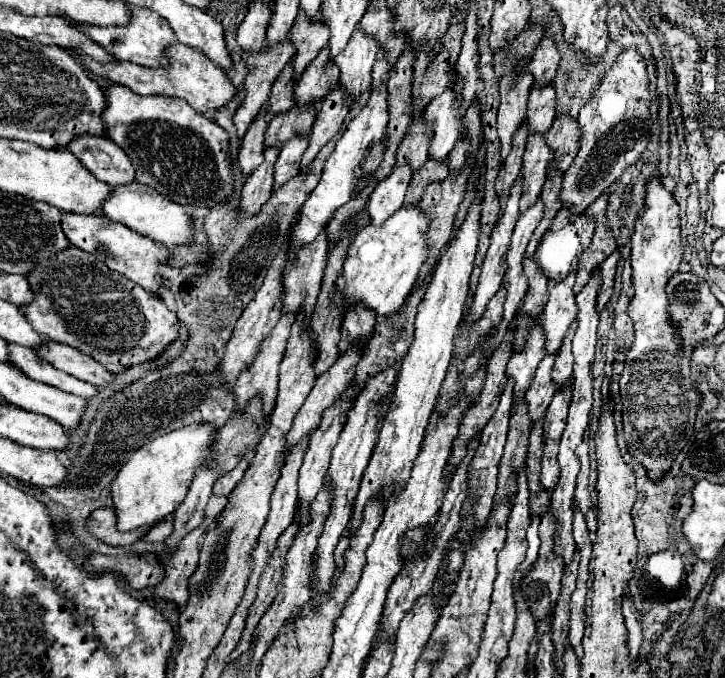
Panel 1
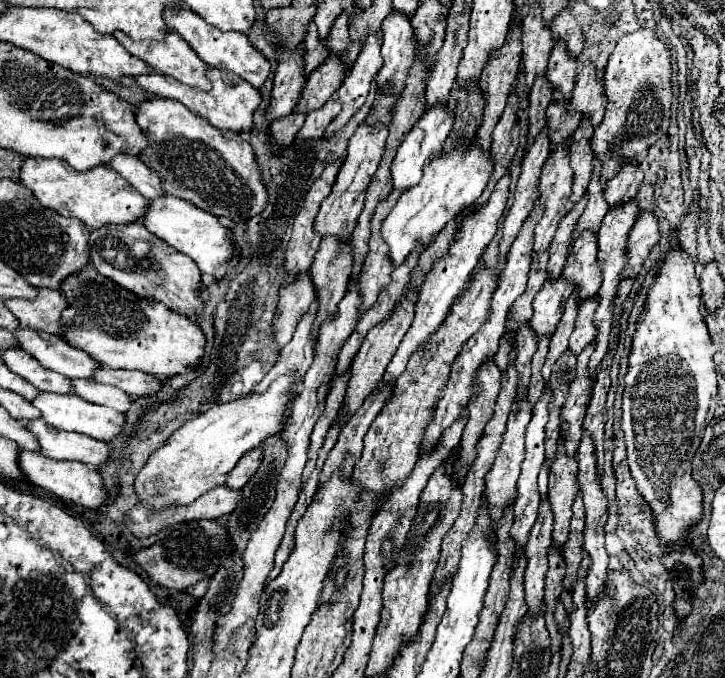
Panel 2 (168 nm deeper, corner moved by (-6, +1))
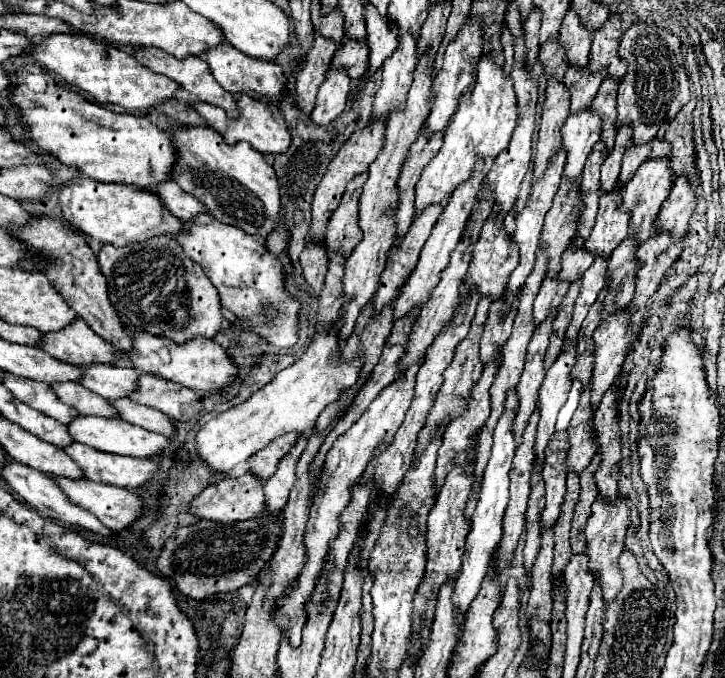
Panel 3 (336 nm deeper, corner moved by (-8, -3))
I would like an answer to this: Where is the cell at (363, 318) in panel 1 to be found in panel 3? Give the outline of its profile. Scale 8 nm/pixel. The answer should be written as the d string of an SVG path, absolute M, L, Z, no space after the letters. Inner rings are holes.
M421 128L419 140L409 150L409 158L403 164L403 170L397 182L399 208L395 210L395 220L397 220L395 242L399 242L401 236L405 236L405 232L409 230L409 222L413 220L413 214L415 214L415 186L421 178L423 168L437 156L439 148L443 146L443 136L445 136L445 130L437 134L429 134Z

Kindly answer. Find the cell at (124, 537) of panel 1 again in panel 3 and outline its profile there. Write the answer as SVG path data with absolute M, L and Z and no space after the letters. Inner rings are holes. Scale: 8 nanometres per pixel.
M245 474L239 478L223 478L209 488L205 488L191 504L191 514L217 520L217 522L237 522L237 520L251 520L265 512L265 494L263 494L263 480L255 474Z

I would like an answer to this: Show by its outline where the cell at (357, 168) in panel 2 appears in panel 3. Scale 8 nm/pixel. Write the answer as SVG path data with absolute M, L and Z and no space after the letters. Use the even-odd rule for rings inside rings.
M411 32L399 36L399 48L383 62L383 82L375 94L373 116L387 116L395 108L405 106L407 90L413 80L413 70L417 66L417 40Z

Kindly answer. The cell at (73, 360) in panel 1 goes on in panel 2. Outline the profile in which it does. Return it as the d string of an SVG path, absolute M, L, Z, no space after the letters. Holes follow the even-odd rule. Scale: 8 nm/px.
M99 366L93 374L95 382L117 386L129 396L151 396L161 388L161 380L139 370L109 370Z

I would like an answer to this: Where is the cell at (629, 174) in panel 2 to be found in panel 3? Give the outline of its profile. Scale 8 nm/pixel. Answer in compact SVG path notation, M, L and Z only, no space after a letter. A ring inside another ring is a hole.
M651 138L645 144L631 144L625 154L623 154L623 164L621 164L621 182L627 184L629 178L637 172L637 166L645 162L645 158L655 158L655 154L667 154L671 150L671 144L659 138Z

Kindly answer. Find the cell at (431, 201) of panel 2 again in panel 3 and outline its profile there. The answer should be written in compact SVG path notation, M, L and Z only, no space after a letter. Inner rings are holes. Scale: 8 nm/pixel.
M485 54L479 56L475 62L475 84L461 96L459 110L455 112L445 132L445 144L441 146L437 158L433 158L421 174L421 180L417 184L415 214L421 214L421 210L429 204L445 206L449 194L453 194L457 184L469 180L477 154L481 156L501 154L501 150L509 146L509 138L517 126L517 118L519 118L517 96L511 86L511 78L503 72L503 66L495 64L489 56Z

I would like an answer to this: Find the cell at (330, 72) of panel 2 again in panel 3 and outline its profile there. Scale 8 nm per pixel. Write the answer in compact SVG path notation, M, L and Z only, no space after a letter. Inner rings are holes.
M345 38L343 46L335 54L331 68L345 68L353 80L361 78L369 68L369 46L365 40Z

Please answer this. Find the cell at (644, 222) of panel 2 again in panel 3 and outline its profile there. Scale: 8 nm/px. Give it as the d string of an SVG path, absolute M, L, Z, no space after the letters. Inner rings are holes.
M679 176L655 220L657 232L669 230L673 242L677 242L689 230L689 218L693 216L695 206L697 206L697 196L695 190L691 188L691 182L685 176Z

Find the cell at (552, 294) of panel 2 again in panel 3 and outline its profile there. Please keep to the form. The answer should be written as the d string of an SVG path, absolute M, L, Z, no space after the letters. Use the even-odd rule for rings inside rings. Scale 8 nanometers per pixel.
M573 244L563 252L561 256L561 272L559 272L559 280L567 280L567 282L575 282L577 278L583 276L583 272L593 264L595 256L583 246L583 248L575 248Z

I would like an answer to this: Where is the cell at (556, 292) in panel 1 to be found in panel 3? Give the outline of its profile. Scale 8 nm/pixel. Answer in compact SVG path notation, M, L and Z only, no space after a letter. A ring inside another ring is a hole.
M617 180L615 188L611 192L601 194L599 198L599 214L595 220L595 226L585 240L585 248L593 252L595 256L609 256L617 244L629 236L629 212L621 210L621 194L625 186L621 186L621 180Z

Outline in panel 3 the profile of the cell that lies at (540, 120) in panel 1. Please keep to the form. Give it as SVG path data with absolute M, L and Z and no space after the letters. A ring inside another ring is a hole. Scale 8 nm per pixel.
M569 8L563 18L563 24L559 30L559 40L561 40L561 44L565 44L567 58L571 64L575 64L575 66L589 64L589 50L591 50L593 34L581 24L579 14L573 8Z

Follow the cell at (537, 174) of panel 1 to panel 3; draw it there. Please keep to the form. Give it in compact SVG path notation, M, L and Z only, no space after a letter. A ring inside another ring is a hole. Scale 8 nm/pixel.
M569 66L563 80L571 90L571 112L583 110L585 106L589 106L593 102L597 88L601 84L601 78L605 78L605 76L607 76L605 68L593 72L589 66L585 66L585 68Z

